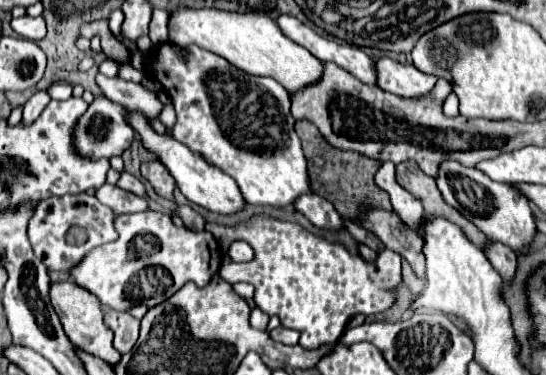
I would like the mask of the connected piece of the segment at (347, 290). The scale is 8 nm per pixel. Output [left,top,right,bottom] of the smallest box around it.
[205,214,403,350]

